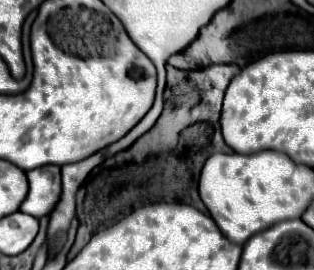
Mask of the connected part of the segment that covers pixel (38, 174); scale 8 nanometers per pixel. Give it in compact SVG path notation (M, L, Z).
M45 165L27 173L29 193L21 203L21 211L33 217L49 215L61 195L61 167Z

